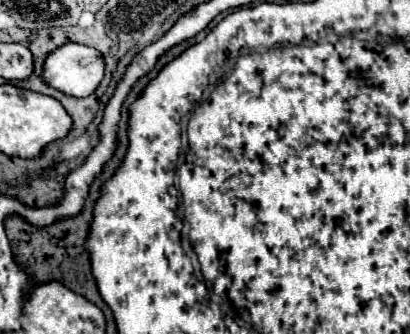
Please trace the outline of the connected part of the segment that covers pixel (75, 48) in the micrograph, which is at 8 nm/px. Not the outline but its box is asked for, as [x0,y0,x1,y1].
[44,43,104,97]

